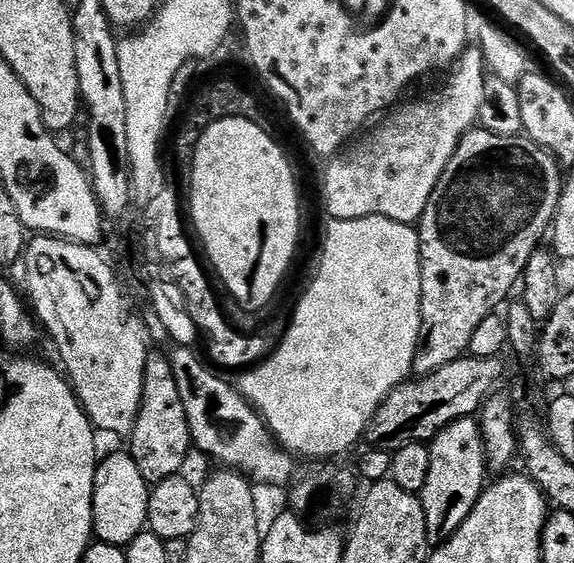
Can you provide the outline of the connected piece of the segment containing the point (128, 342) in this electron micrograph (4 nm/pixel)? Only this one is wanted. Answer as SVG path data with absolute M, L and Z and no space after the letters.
M33 236L22 254L22 266L24 265L24 273L28 276L26 297L34 308L39 324L43 328L45 325L49 335L56 340L56 349L64 360L63 368L93 426L101 434L128 435L138 419L142 403L146 363L150 356L147 337L149 334L146 332L145 322L141 318L139 321L128 310L128 301L124 298L125 290L118 280L117 272L110 264L109 258L107 261L100 251L91 245L80 245L62 237Z

